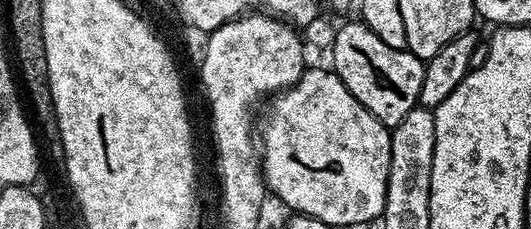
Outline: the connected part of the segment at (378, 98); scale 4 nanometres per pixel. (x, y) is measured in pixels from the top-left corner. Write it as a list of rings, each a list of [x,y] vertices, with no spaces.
[[[356,18],[342,25],[332,40],[331,71],[342,78],[346,90],[350,90],[350,94],[354,94],[354,98],[358,98],[358,102],[389,130],[396,128],[398,122],[419,105],[424,65],[425,61],[419,60],[407,48],[386,46],[374,30]]]

